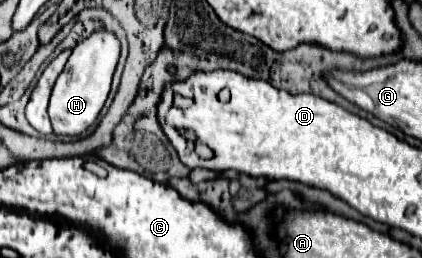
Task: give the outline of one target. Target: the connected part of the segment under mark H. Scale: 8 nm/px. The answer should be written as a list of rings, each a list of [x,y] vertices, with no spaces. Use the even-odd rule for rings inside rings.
[[[95,30],[91,36],[81,40],[73,54],[69,56],[63,72],[59,74],[51,102],[49,102],[49,118],[53,124],[53,132],[61,136],[77,136],[83,134],[99,116],[111,88],[111,76],[115,72],[119,60],[121,44],[111,30]]]

